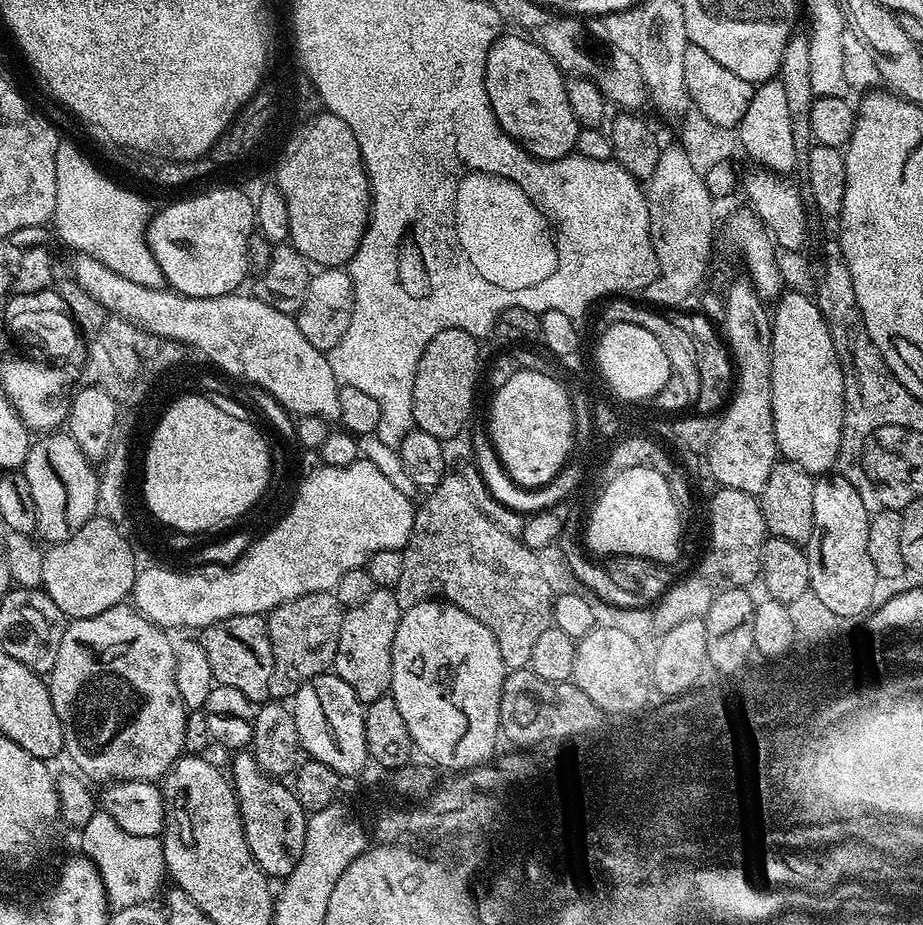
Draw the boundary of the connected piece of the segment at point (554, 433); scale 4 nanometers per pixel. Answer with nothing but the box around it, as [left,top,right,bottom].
[492,370,568,484]

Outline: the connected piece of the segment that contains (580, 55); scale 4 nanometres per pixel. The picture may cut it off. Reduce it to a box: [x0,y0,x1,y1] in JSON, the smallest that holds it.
[520,2,649,110]

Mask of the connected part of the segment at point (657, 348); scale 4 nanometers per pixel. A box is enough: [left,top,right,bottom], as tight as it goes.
[599,324,672,402]

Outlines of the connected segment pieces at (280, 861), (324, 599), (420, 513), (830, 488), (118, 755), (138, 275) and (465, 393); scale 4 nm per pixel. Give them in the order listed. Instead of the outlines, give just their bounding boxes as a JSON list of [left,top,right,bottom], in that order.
[[230,750,309,878],[267,590,345,697],[394,475,554,669],[806,474,878,618],[46,603,190,782],[54,142,165,288],[414,328,481,442]]

